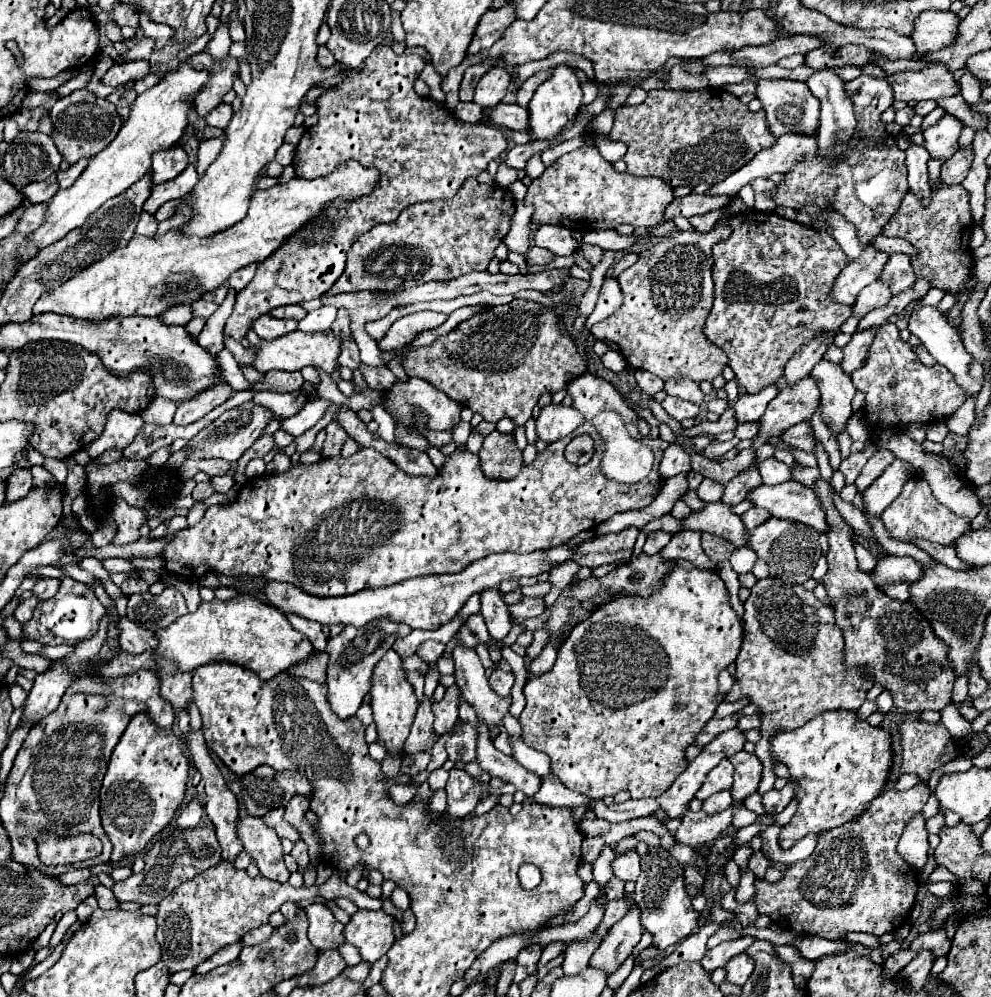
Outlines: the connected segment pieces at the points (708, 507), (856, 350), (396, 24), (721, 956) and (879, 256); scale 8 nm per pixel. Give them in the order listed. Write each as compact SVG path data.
M723 501L705 503L701 511L691 511L689 517L681 519L681 525L683 529L707 531L725 537L737 547L745 545L745 537L747 537L747 529L741 525L741 519L735 513L731 513L729 505L725 505Z
M867 329L867 331L857 331L853 333L851 341L841 349L843 351L843 359L841 359L841 369L845 369L845 373L853 373L855 369L859 369L861 365L865 365L867 361L867 351L869 351L869 345L873 341L873 333L877 329Z
M392 11L393 25L391 26L391 32L393 35L394 42L404 42L406 33L402 27L401 15L399 12Z
M737 937L733 941L725 941L713 949L707 951L707 955L701 959L701 965L705 971L713 971L717 967L725 967L725 961L729 961L733 955L739 955L743 953L751 943L755 941L755 937Z
M869 245L869 253L865 253L865 261L853 261L839 273L829 293L831 299L837 303L853 305L859 291L877 279L877 269L885 265L885 257L887 253L877 251L875 247Z

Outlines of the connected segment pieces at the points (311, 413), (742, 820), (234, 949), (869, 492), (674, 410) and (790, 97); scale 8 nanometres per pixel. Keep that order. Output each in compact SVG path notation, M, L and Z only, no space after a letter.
M323 397L309 401L297 415L287 417L287 419L281 421L281 431L289 433L289 435L293 435L293 437L299 437L299 435L305 433L307 429L311 429L311 427L323 417L323 413L325 413L331 405L333 405L333 403L327 401L327 399L323 399Z
M737 807L735 815L733 815L733 825L735 827L745 827L745 825L751 825L755 819L757 819L757 813L749 811L747 807Z
M239 941L239 943L225 945L225 947L219 949L213 957L209 957L205 963L201 963L199 967L195 967L195 973L207 973L207 971L211 971L211 969L215 969L215 967L219 967L219 965L223 965L223 963L231 963L231 961L235 961L237 955L239 955L239 949L241 949L241 947L243 947L241 941Z
M893 461L893 465L869 487L863 491L863 513L869 517L879 517L885 507L901 493L903 483L915 473L907 461Z
M665 397L665 401L661 403L663 405L663 409L673 417L673 419L677 419L677 421L683 421L683 419L695 419L699 413L701 413L701 409L699 409L699 405L695 405L695 403L689 403L689 401L681 401L681 399L677 399L677 397Z
M761 79L757 83L757 99L763 103L763 109L767 113L769 131L773 137L781 137L785 133L799 133L799 135L815 135L819 129L819 115L821 115L821 103L819 99L809 93L809 87L801 81L769 81Z

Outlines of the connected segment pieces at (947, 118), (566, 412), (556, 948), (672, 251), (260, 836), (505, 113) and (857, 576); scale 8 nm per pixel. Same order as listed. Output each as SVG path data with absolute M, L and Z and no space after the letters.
M945 113L933 127L923 131L925 149L929 149L931 157L949 159L957 151L957 139L959 139L963 127L965 125L957 117Z
M551 403L549 407L541 409L541 415L537 417L537 437L545 443L555 443L567 437L579 425L581 413L577 413L577 409Z
M559 941L552 942L549 945L547 945L542 951L537 968L540 969L542 966L545 966L549 961L557 957L557 955L561 954L565 946L566 943Z
M715 225L711 233L675 231L661 243L643 249L639 261L617 277L623 305L611 317L595 323L591 333L597 339L613 341L631 367L645 369L663 381L673 377L689 377L695 383L713 381L727 357L705 337L703 329L713 305L711 247L727 235L729 227L721 225Z
M245 815L237 819L237 835L243 841L245 851L251 855L253 863L259 867L259 873L267 879L287 881L289 871L283 863L281 841L275 829L267 827L263 819Z
M501 103L493 109L489 109L489 117L497 125L505 125L509 129L515 129L515 131L529 135L529 111L525 107Z
M817 479L813 493L817 495L821 509L825 509L829 525L829 551L825 555L829 571L823 577L823 585L831 607L835 609L835 623L845 637L845 667L859 669L867 681L883 685L883 689L891 693L895 707L907 713L925 709L941 711L951 703L955 683L955 669L949 661L949 645L933 633L931 623L911 601L891 599L885 591L873 585L869 573L863 573L857 567L851 545L853 529L845 523L833 503L835 489L831 483Z

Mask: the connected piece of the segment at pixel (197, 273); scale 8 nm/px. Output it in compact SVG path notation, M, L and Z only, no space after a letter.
M347 161L345 165L339 165L333 173L317 179L291 179L285 185L273 185L269 189L257 189L249 203L249 213L245 219L241 219L237 225L231 225L229 229L215 233L211 237L191 237L183 233L183 229L169 229L161 237L143 237L133 235L127 247L115 249L109 257L89 265L79 275L69 279L67 283L59 285L51 293L45 293L33 307L33 313L59 313L59 315L71 315L77 319L107 319L107 317L127 317L127 315L145 315L145 317L157 317L165 313L167 309L175 305L191 305L193 301L201 299L205 293L217 289L219 285L227 283L231 273L237 269L259 263L265 257L269 257L279 245L285 241L285 237L293 235L305 221L319 215L323 207L329 205L333 199L357 199L365 193L373 191L373 185L377 183L377 171L363 167L359 161Z

